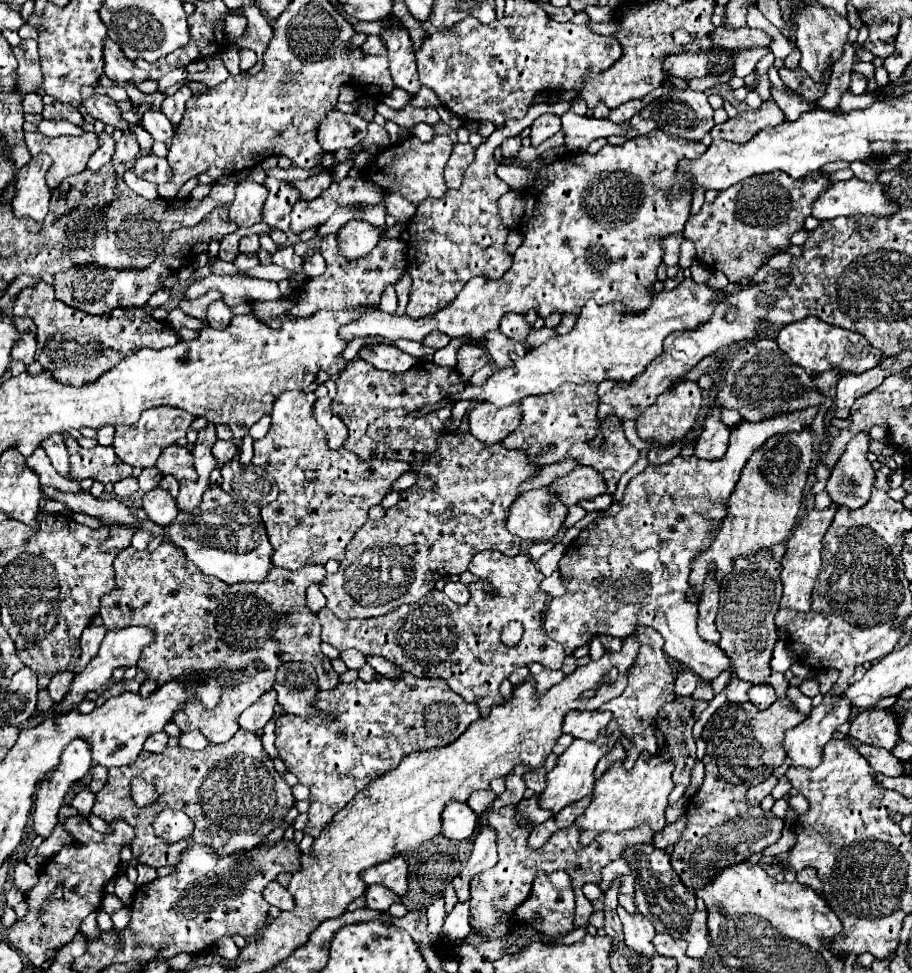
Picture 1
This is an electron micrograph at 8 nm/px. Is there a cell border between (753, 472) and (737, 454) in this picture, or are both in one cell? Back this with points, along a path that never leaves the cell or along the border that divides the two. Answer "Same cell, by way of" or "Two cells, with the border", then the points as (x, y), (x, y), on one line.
Two cells, with the border (725, 519), (727, 514), (726, 500), (734, 491), (735, 485), (738, 483), (742, 470), (750, 456), (772, 436), (791, 432)

